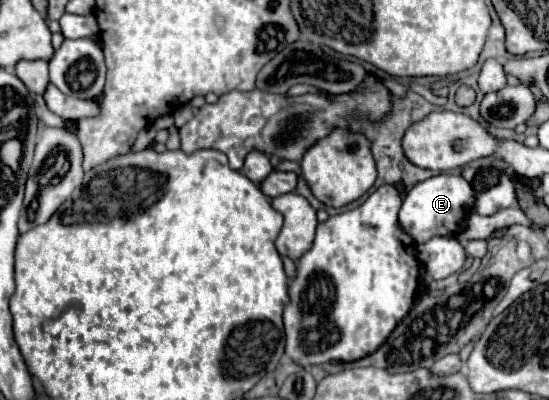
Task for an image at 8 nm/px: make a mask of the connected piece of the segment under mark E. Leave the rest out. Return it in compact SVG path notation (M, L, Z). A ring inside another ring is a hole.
M439 174L419 182L403 198L399 222L417 244L423 244L433 236L447 236L447 228L453 228L453 232L463 232L465 210L473 208L473 200L477 200L477 190L471 186L471 182L467 182L459 174Z

